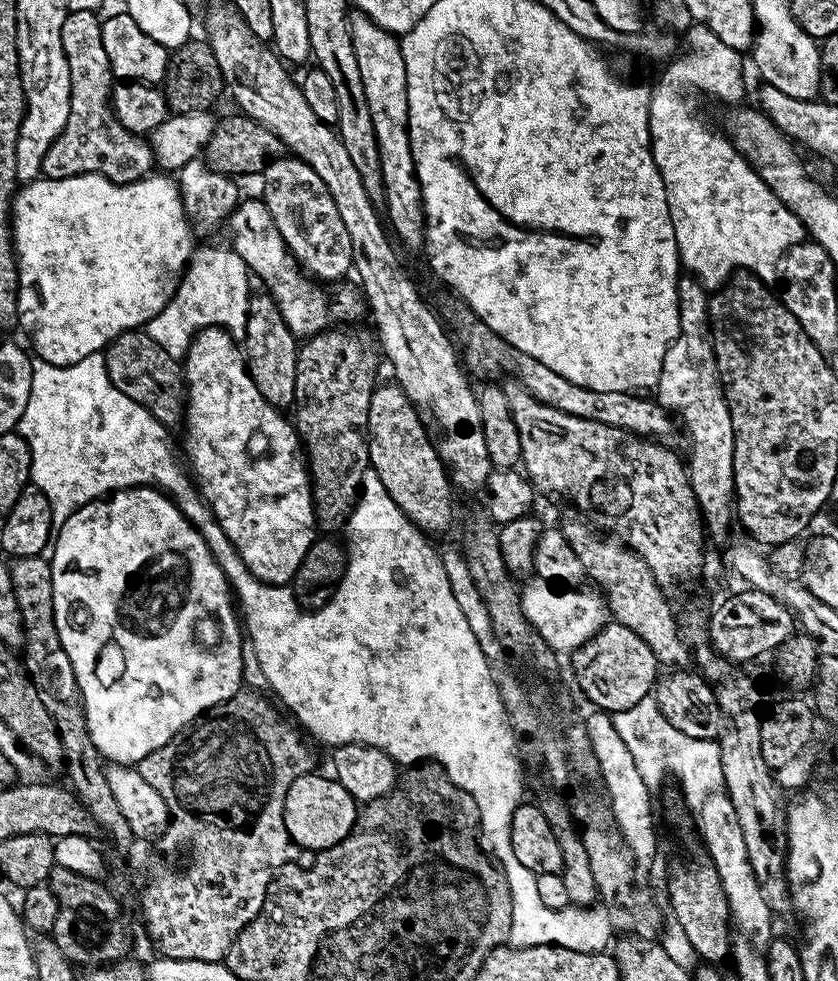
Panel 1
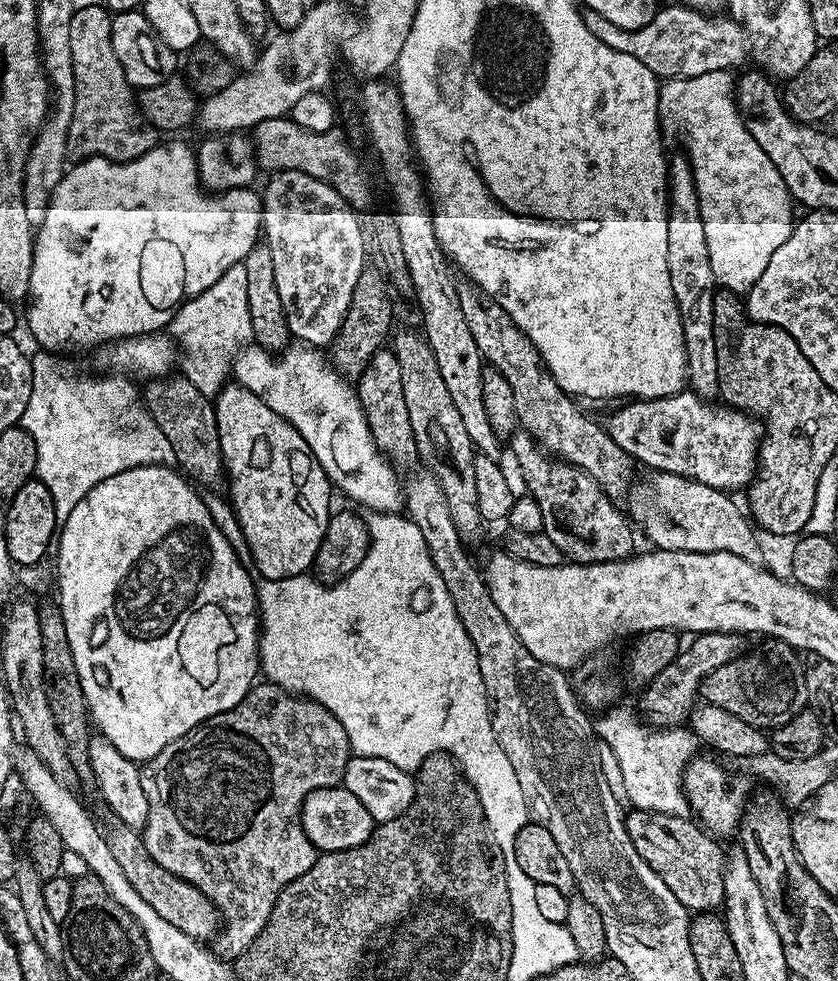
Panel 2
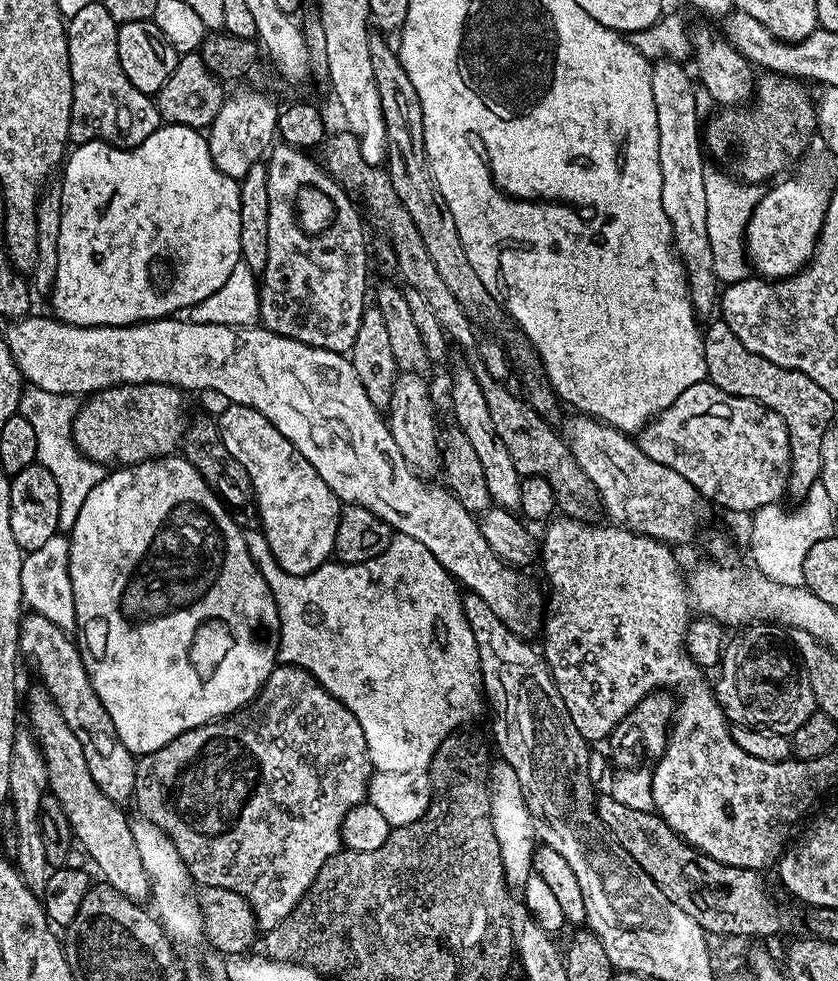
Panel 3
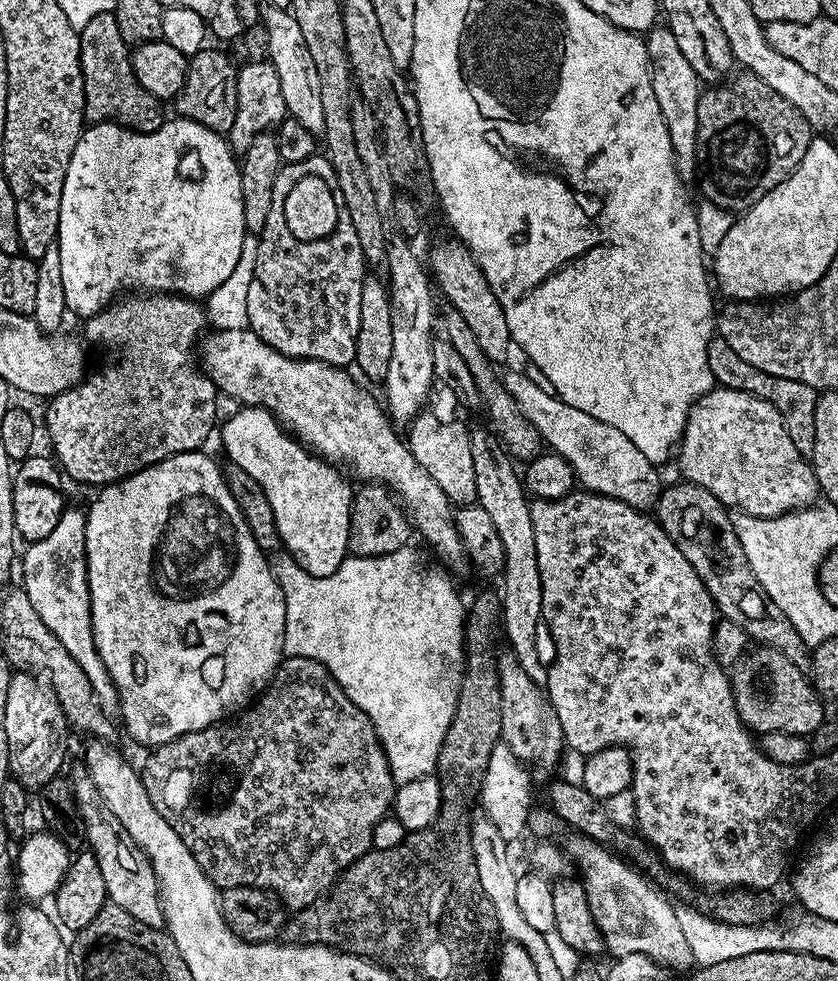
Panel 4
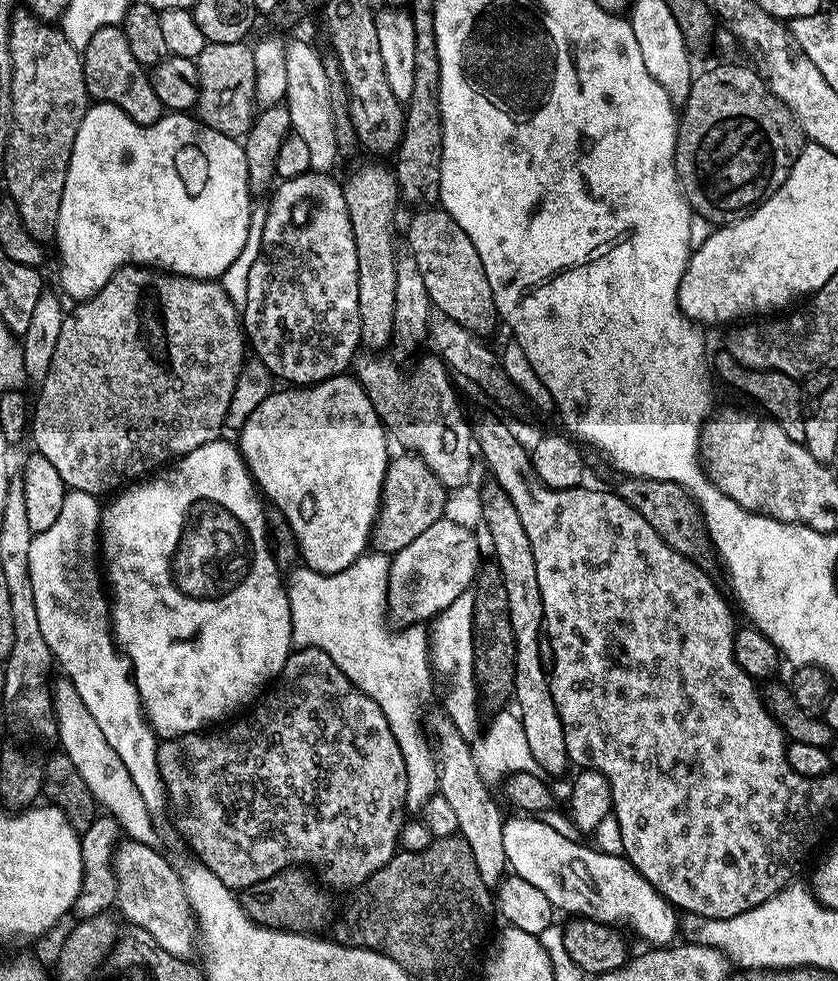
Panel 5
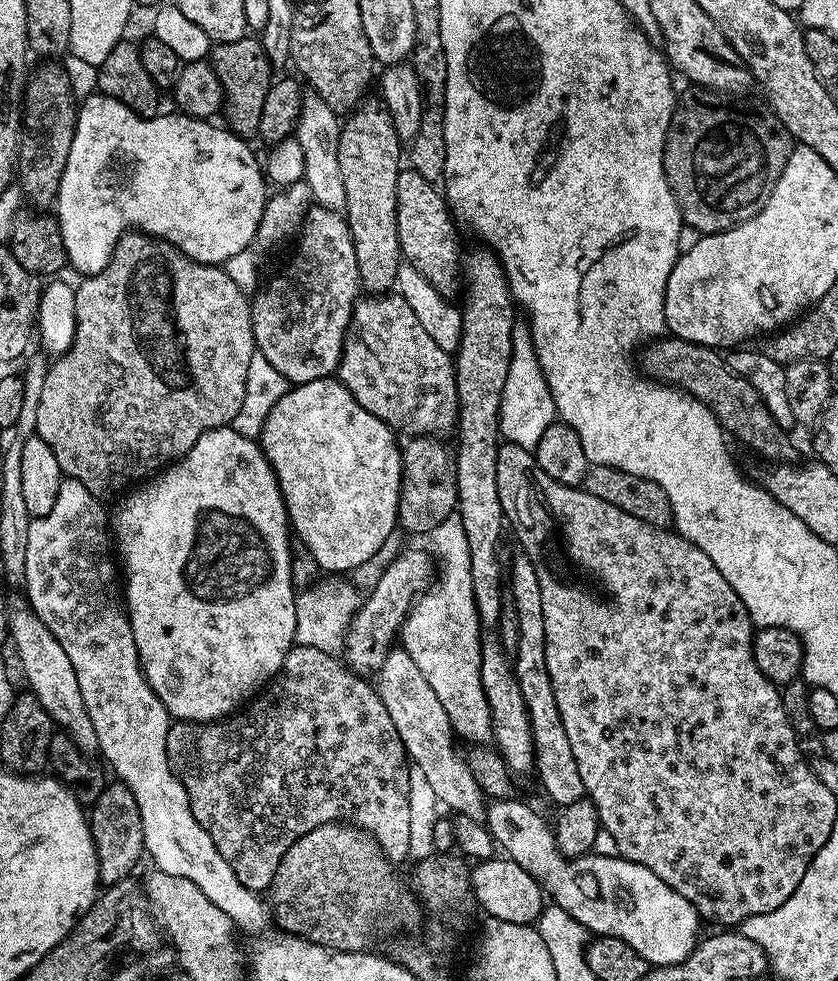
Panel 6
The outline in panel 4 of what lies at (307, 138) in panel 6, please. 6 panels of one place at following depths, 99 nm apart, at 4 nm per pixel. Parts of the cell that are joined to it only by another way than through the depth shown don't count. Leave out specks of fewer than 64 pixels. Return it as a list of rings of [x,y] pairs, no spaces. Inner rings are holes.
[[[268,2],[260,9],[260,20],[269,35],[267,59],[271,60],[274,70],[278,70],[278,82],[282,82],[282,98],[288,107],[287,115],[293,120],[302,122],[306,130],[323,133],[322,98],[318,91],[318,70],[310,59],[310,50],[302,39],[302,29],[292,17],[291,11],[275,8]]]

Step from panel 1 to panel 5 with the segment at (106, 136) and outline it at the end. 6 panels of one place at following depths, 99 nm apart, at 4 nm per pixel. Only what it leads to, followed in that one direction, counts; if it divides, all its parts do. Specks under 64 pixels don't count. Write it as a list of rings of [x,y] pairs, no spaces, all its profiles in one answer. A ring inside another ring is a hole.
[[[111,24],[98,30],[98,34],[94,34],[82,49],[82,55],[88,95],[93,101],[118,106],[134,122],[142,125],[157,124],[165,116],[166,109],[162,102],[158,102],[158,94],[154,94],[151,75],[145,65],[134,58],[123,27]]]

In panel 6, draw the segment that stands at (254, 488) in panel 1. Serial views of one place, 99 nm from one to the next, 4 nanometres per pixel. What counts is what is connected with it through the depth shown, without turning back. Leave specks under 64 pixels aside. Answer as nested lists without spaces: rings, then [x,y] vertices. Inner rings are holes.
[[[339,379],[315,380],[314,382],[289,387],[287,390],[289,392],[285,396],[277,395],[271,401],[272,409],[266,418],[263,430],[258,434],[258,443],[264,449],[264,456],[268,459],[268,464],[272,467],[272,473],[276,476],[280,493],[284,499],[284,505],[288,511],[288,522],[295,539],[306,550],[310,550],[310,554],[314,554],[318,566],[325,573],[348,574],[351,568],[360,568],[367,560],[374,559],[379,554],[380,547],[391,538],[392,531],[397,531],[400,514],[400,481],[404,479],[404,464],[400,460],[402,448],[399,443],[396,445],[397,433],[389,428],[387,424],[381,422],[377,416],[367,412],[352,397],[348,387],[340,383]]]

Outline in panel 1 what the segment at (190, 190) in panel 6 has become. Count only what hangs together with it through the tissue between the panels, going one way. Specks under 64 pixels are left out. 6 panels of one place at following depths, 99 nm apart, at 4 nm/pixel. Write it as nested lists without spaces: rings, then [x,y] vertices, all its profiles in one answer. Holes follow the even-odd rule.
[[[78,174],[70,178],[50,180],[37,178],[27,181],[12,197],[12,241],[16,244],[16,255],[20,265],[20,289],[18,290],[18,314],[20,315],[19,327],[32,332],[36,341],[33,342],[31,351],[39,359],[50,362],[54,366],[66,366],[74,362],[82,362],[95,352],[103,352],[114,338],[124,332],[143,329],[154,318],[154,314],[161,312],[172,300],[176,288],[180,285],[180,278],[184,275],[189,260],[194,255],[192,236],[194,229],[184,209],[180,197],[180,185],[171,175],[149,174],[143,180],[135,180],[133,184],[116,184],[110,178],[94,174]],[[241,199],[236,211],[230,217],[232,224],[232,240],[230,247],[246,262],[249,273],[261,280],[263,287],[276,300],[276,305],[284,313],[286,326],[300,338],[311,338],[325,331],[335,318],[336,312],[328,305],[328,296],[324,292],[316,292],[317,285],[302,271],[296,263],[295,256],[288,251],[282,234],[278,234],[278,226],[274,226],[274,218],[265,206],[263,199]]]

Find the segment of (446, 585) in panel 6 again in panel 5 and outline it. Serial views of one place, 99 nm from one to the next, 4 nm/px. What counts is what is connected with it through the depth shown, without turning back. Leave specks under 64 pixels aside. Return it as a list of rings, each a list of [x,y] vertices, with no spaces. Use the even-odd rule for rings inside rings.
[[[471,591],[454,598],[454,602],[450,602],[450,606],[446,606],[446,610],[431,621],[430,655],[435,675],[444,676],[444,684],[448,687],[444,692],[443,711],[452,719],[454,726],[458,726],[462,738],[471,742],[478,774],[482,774],[487,784],[499,785],[505,777],[514,775],[515,772],[536,772],[538,767],[534,754],[530,754],[526,730],[522,730],[519,715],[512,713],[511,716],[508,710],[497,711],[488,733],[475,740],[480,732],[482,697],[474,670],[474,598]]]

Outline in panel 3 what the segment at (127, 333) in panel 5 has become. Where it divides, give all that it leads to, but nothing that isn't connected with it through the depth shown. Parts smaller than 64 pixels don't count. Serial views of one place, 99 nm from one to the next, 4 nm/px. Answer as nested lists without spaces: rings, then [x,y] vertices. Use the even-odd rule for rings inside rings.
[[[120,384],[116,388],[103,388],[101,392],[93,392],[79,405],[76,420],[72,424],[72,441],[75,442],[76,448],[87,460],[93,460],[94,463],[105,466],[131,466],[159,460],[162,456],[173,455],[181,447],[184,439],[184,429],[186,427],[186,419],[184,420],[184,396],[185,393],[181,389],[169,384]]]

